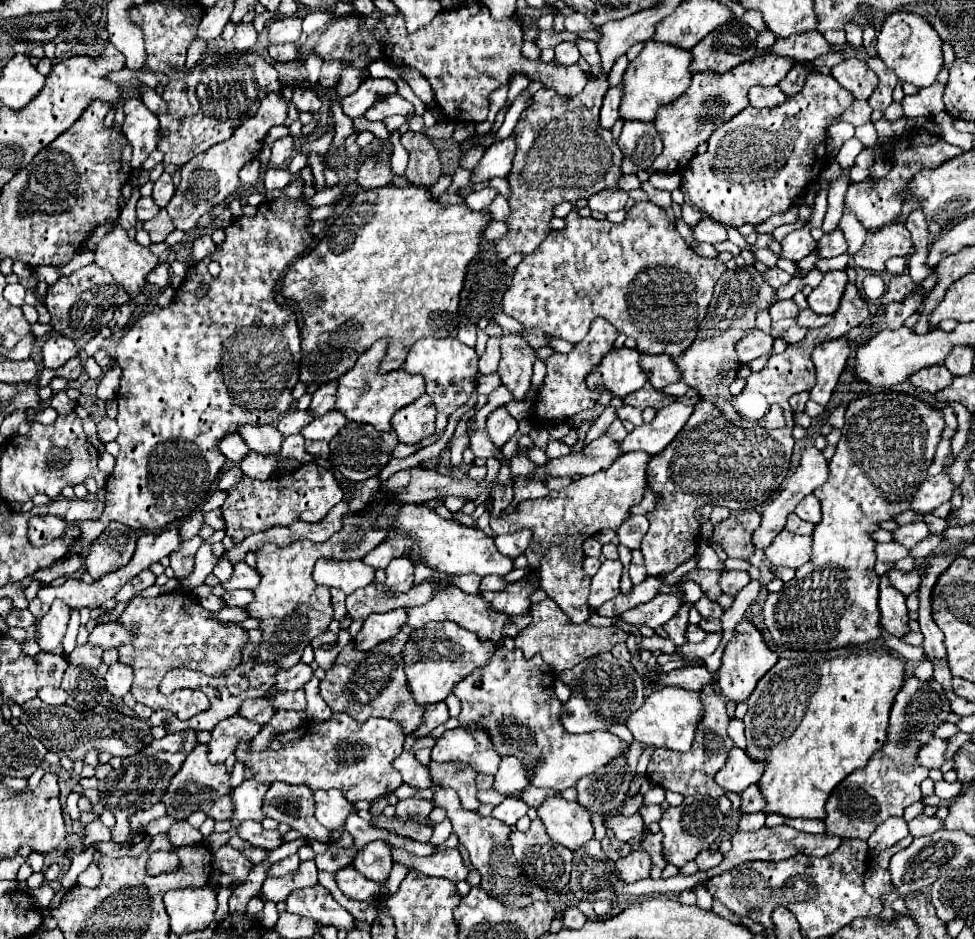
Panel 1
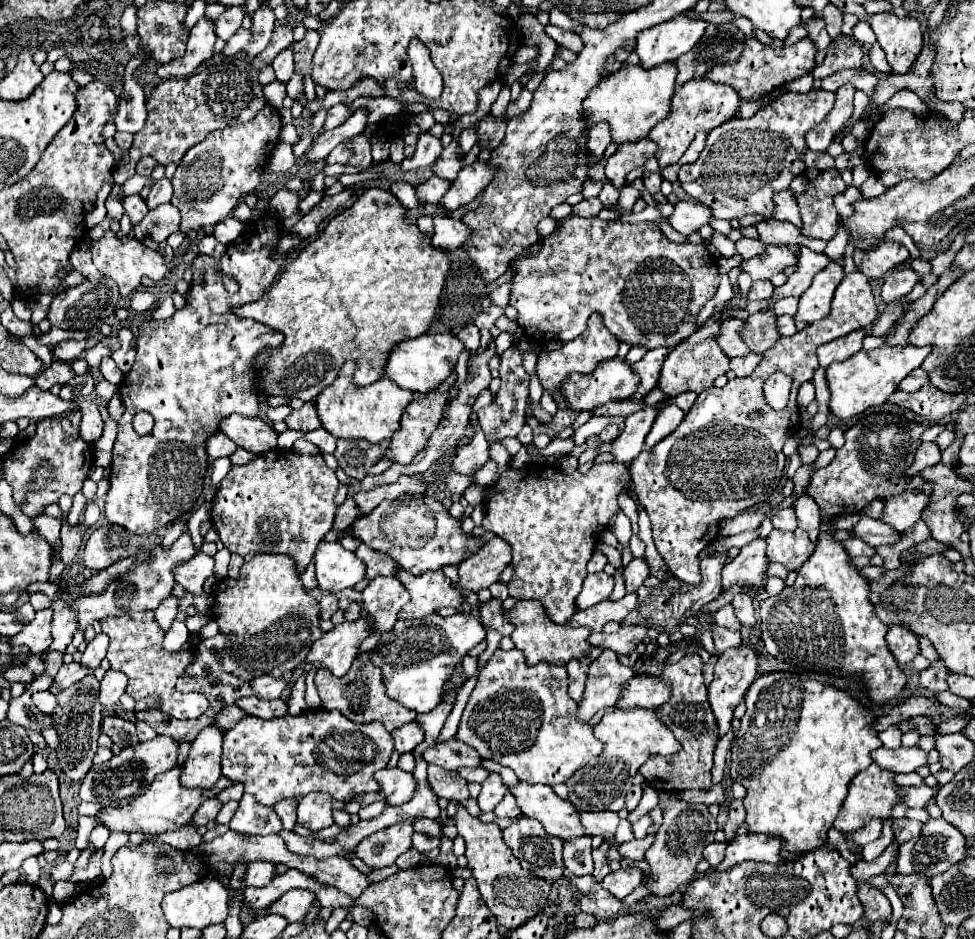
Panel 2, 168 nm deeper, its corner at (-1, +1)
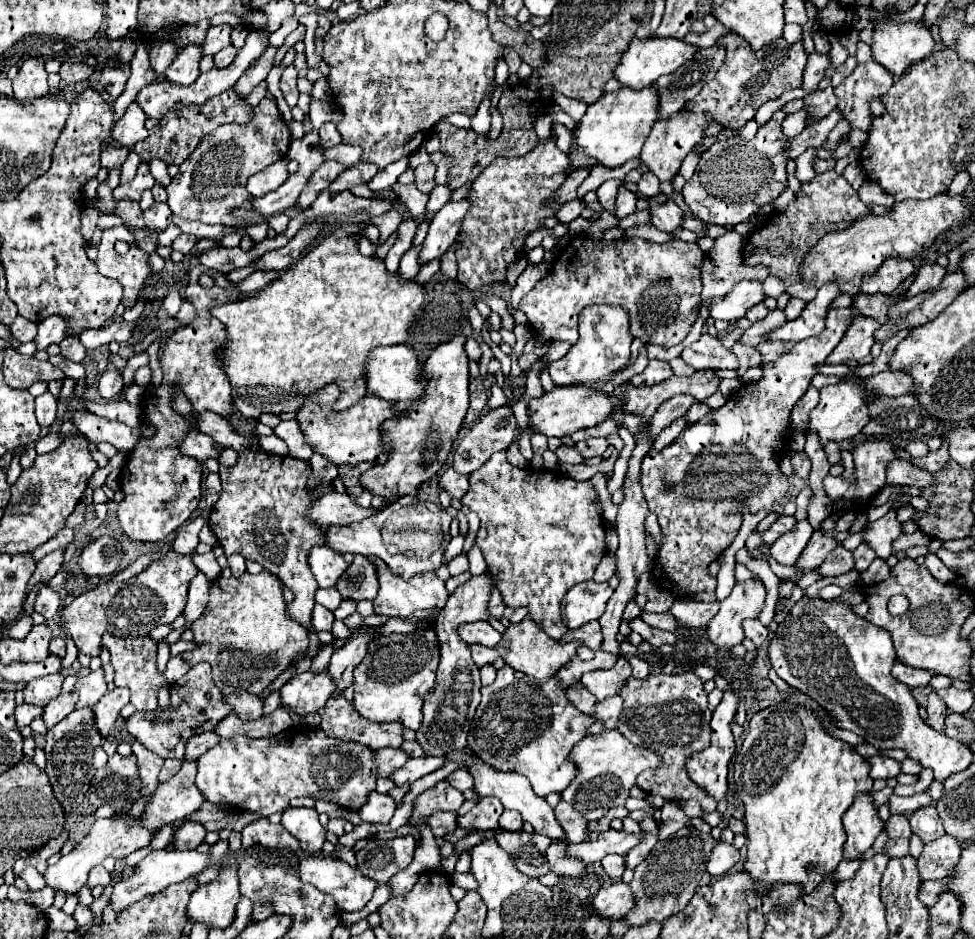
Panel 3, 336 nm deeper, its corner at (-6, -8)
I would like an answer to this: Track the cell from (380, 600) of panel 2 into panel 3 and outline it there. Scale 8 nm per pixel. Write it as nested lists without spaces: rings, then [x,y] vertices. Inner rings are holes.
[[[357,632],[351,634],[351,638],[345,642],[343,648],[335,650],[327,674],[335,682],[333,694],[343,694],[351,684],[353,684],[353,668],[363,660],[363,654],[367,652],[367,644],[375,640],[373,634],[367,632]]]

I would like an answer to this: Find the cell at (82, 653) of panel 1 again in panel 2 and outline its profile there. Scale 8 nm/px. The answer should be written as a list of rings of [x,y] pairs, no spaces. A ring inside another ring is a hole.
[[[72,661],[72,663],[68,663],[68,665],[64,663],[62,669],[58,671],[58,675],[54,677],[54,681],[52,681],[52,685],[50,685],[50,691],[52,691],[52,693],[60,693],[62,689],[70,687],[72,683],[80,681],[80,679],[86,677],[86,675],[88,675],[88,667],[86,667],[86,665],[76,663],[76,661]]]

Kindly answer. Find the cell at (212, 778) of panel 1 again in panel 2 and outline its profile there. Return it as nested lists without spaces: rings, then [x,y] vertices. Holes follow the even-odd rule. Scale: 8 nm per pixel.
[[[176,765],[174,769],[158,775],[154,779],[154,783],[150,785],[150,789],[136,799],[134,803],[122,807],[122,809],[100,809],[98,819],[102,821],[102,825],[108,825],[112,831],[142,831],[142,833],[164,833],[164,831],[176,831],[182,825],[188,825],[194,817],[194,813],[198,811],[198,807],[206,801],[206,791],[202,787],[182,787],[180,783],[180,773],[182,773],[182,765]]]

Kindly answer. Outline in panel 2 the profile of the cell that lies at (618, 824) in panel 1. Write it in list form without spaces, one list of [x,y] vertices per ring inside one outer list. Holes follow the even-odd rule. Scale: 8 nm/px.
[[[578,811],[578,813],[588,835],[600,835],[604,839],[610,839],[616,835],[616,827],[620,821],[616,813],[606,813],[606,811],[598,811],[598,813]]]

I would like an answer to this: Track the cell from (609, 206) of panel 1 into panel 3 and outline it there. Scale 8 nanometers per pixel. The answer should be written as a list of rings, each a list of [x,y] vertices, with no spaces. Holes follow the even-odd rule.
[[[607,180],[597,188],[597,200],[609,212],[613,212],[613,204],[615,204],[619,186],[621,186],[621,180]]]

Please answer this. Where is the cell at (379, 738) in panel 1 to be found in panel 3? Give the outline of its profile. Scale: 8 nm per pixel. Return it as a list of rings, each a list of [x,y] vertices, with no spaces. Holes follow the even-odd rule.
[[[319,728],[287,730],[275,738],[259,740],[235,736],[221,740],[199,756],[195,786],[211,804],[233,804],[239,810],[249,810],[259,816],[281,812],[299,796],[311,796],[341,806],[343,786],[343,796],[351,804],[347,810],[359,810],[367,800],[367,794],[375,790],[375,760],[373,750],[355,742],[327,738]]]

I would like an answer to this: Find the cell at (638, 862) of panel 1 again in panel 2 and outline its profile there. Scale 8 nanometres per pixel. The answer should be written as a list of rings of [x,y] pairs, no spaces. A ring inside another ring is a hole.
[[[620,867],[618,871],[612,871],[602,879],[602,887],[610,891],[614,897],[624,899],[640,885],[642,879],[644,873],[638,867]]]

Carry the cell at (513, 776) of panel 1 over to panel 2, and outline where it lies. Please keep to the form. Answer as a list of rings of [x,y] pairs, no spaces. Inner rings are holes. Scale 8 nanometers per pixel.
[[[492,771],[492,773],[488,775],[488,779],[482,783],[482,791],[480,791],[480,795],[478,795],[478,805],[480,805],[480,809],[482,809],[482,811],[492,811],[492,809],[502,801],[502,797],[506,795],[506,791],[508,791],[508,787],[504,785],[502,777]]]

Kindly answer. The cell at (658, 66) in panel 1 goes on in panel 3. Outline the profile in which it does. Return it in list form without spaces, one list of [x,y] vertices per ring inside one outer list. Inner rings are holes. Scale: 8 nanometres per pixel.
[[[647,86],[647,90],[623,90],[603,94],[595,104],[591,104],[581,118],[581,122],[573,130],[573,144],[569,156],[569,166],[565,174],[573,170],[585,168],[591,170],[593,166],[617,168],[625,162],[639,158],[643,142],[647,140],[655,118],[655,102],[659,102],[659,94],[655,94],[655,86]]]

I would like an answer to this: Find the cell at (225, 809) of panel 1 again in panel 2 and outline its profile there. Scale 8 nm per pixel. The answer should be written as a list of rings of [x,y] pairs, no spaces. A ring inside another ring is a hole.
[[[218,797],[206,799],[206,801],[200,805],[198,813],[194,813],[194,821],[192,821],[192,825],[200,827],[200,825],[206,825],[208,821],[214,821],[216,815],[218,815],[218,811],[220,811],[220,807],[222,807],[222,801],[220,801]]]

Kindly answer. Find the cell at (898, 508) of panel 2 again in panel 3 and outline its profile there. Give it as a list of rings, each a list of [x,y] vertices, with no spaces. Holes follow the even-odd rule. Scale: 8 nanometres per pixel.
[[[889,510],[885,516],[881,516],[875,522],[867,522],[863,528],[863,544],[875,550],[879,558],[887,558],[891,552],[891,542],[901,534],[901,524],[897,520],[897,514]]]

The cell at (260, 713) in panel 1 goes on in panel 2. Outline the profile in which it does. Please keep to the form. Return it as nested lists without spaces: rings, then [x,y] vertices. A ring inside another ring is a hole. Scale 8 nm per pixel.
[[[230,705],[230,707],[222,709],[222,713],[218,713],[218,717],[216,717],[214,723],[222,725],[222,729],[232,729],[244,717],[248,717],[248,713],[244,709],[240,709],[238,705]]]

